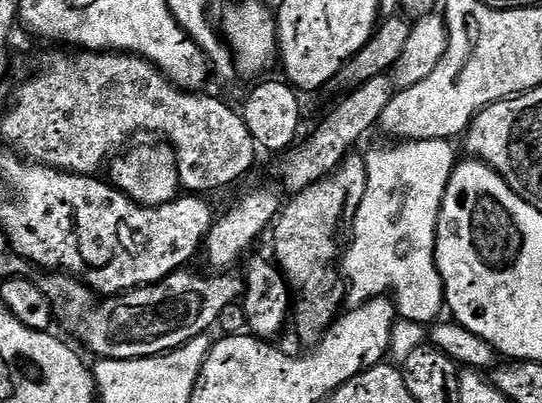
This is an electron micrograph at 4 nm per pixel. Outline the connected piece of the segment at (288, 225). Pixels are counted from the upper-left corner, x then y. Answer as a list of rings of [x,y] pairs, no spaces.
[[[350,152],[343,164],[335,171],[329,172],[324,180],[306,187],[301,193],[289,196],[283,202],[280,215],[270,233],[272,245],[276,248],[275,264],[283,273],[285,282],[291,288],[292,285],[296,288],[296,333],[301,341],[308,345],[306,347],[315,346],[320,341],[341,312],[340,304],[345,304],[346,301],[343,288],[328,288],[341,284],[342,281],[342,273],[337,265],[338,249],[336,253],[335,241],[340,220],[347,209],[348,212],[355,210],[364,195],[366,157],[363,152],[358,152]]]

